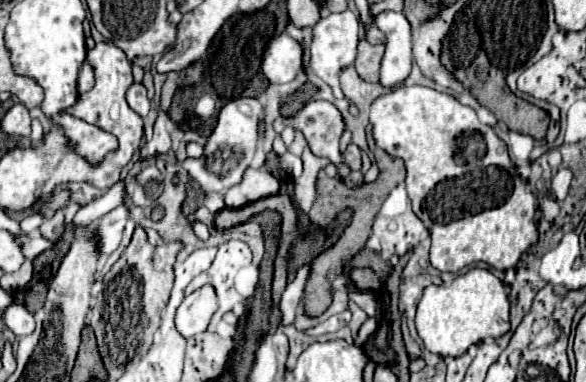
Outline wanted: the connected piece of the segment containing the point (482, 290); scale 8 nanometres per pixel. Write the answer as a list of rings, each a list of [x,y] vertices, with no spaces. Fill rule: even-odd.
[[[485,268],[459,274],[449,286],[427,286],[417,306],[417,332],[429,352],[441,356],[463,356],[471,344],[483,338],[499,338],[509,330],[509,298],[503,282]]]

